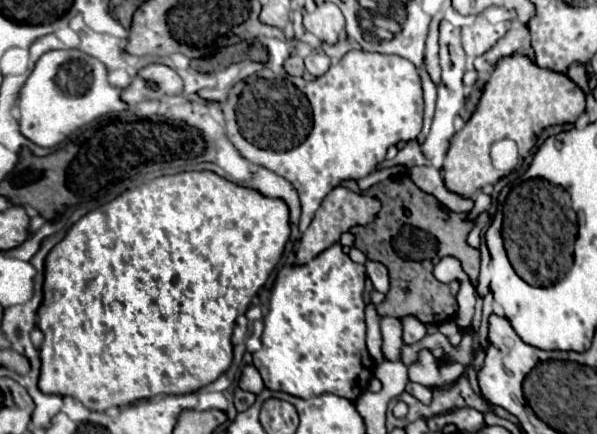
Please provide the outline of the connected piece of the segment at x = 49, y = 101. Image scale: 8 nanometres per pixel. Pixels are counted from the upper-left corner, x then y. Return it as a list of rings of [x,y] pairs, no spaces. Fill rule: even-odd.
[[[80,50],[46,52],[36,62],[32,74],[20,90],[20,132],[36,146],[52,148],[92,120],[110,112],[126,110],[128,106],[120,100],[122,90],[110,86],[106,78],[106,66]]]

